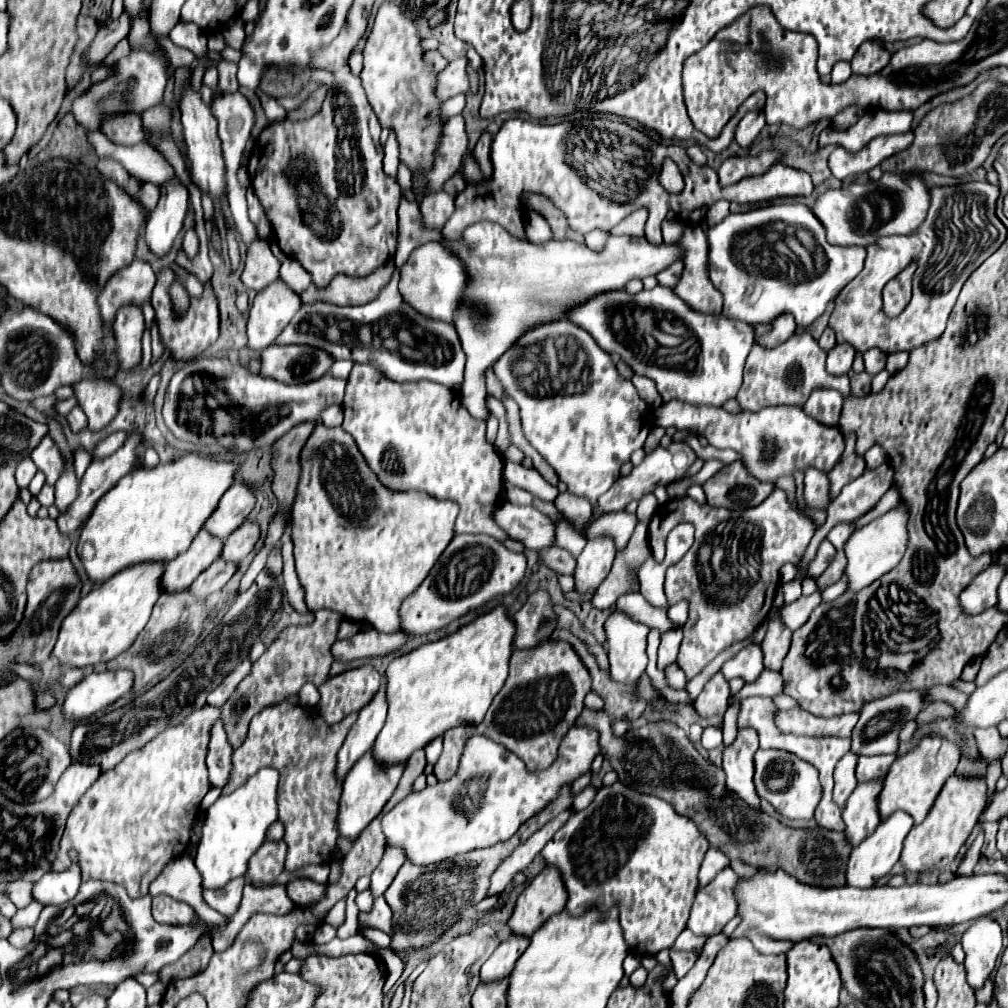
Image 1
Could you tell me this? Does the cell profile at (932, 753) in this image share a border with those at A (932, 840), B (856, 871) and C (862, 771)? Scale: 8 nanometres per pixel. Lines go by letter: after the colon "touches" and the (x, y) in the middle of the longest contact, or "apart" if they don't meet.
A: touches (935, 799)
B: touches (905, 813)
C: touches (889, 767)

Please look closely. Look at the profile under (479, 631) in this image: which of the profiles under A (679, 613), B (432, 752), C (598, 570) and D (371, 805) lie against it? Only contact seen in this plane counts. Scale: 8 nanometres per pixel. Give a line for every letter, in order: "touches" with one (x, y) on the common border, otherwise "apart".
A: apart
B: touches (431, 740)
C: apart
D: touches (382, 765)

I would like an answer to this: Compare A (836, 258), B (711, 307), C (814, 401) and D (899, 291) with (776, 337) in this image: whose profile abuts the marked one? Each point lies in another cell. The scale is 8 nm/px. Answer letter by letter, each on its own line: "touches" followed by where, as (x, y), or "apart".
A: touches (790, 314)
B: apart
C: apart
D: apart

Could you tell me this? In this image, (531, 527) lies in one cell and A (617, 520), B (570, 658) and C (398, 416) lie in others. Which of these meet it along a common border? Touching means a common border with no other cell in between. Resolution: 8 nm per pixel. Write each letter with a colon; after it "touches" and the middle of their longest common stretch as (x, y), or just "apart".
A: apart
B: apart
C: touches (497, 522)

